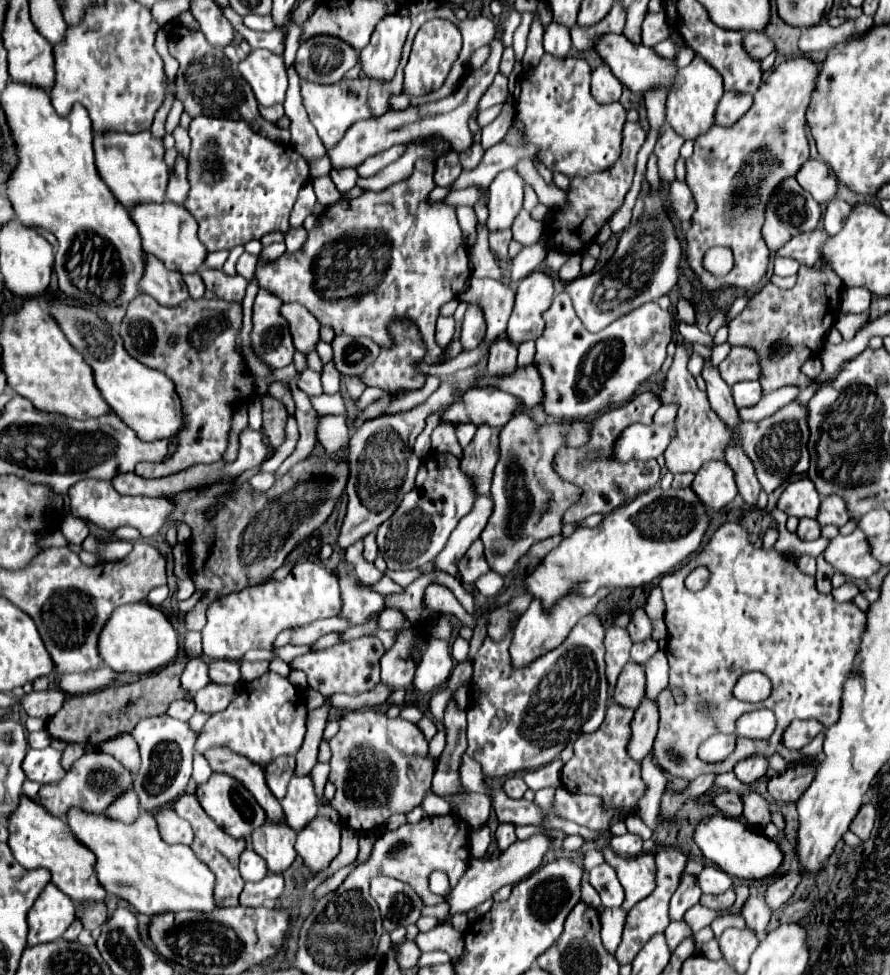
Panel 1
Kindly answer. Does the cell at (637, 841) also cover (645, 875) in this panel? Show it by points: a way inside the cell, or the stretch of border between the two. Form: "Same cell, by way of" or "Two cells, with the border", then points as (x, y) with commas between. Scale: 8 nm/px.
Two cells, with the border (611, 845), (611, 848), (613, 848), (613, 850), (619, 856), (622, 857), (637, 857), (644, 853)

